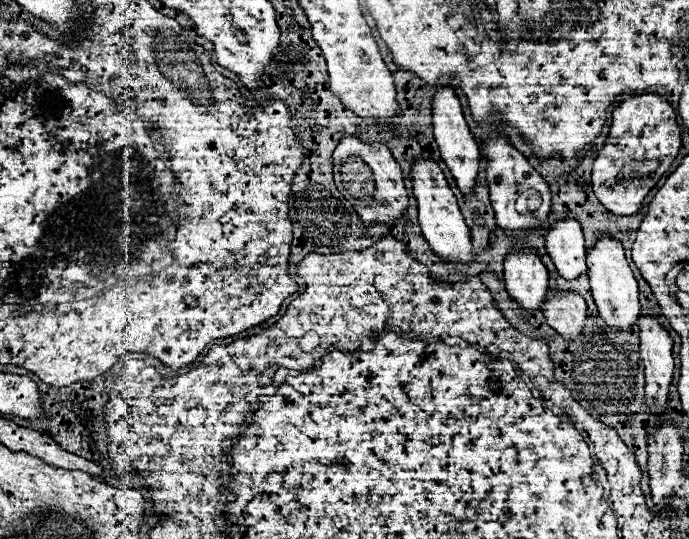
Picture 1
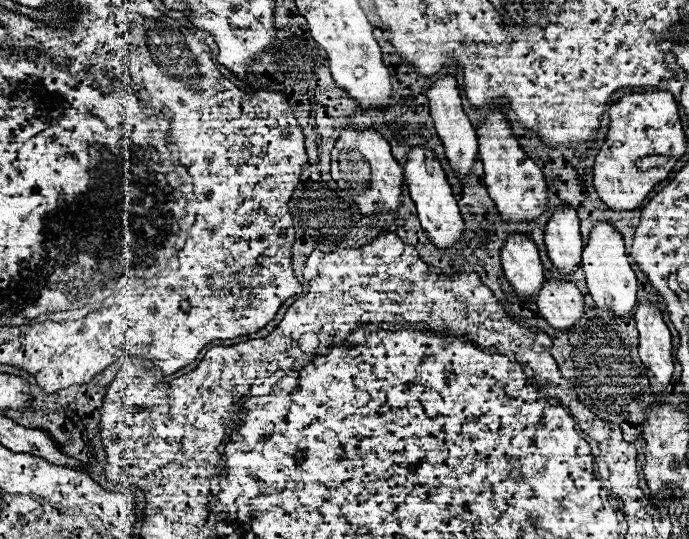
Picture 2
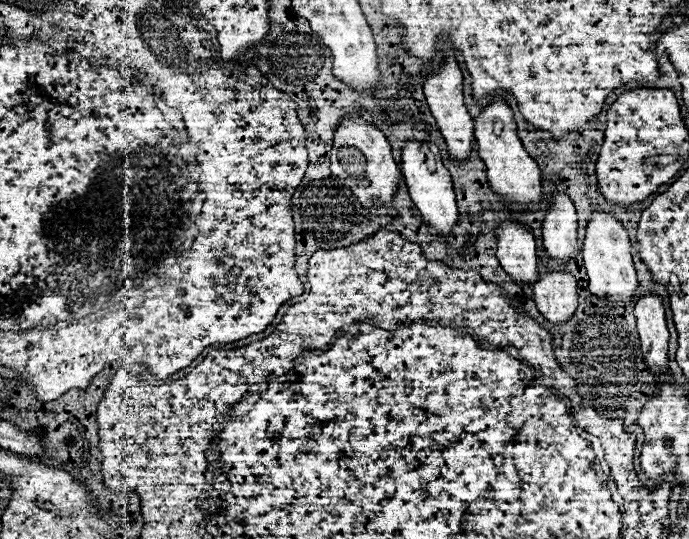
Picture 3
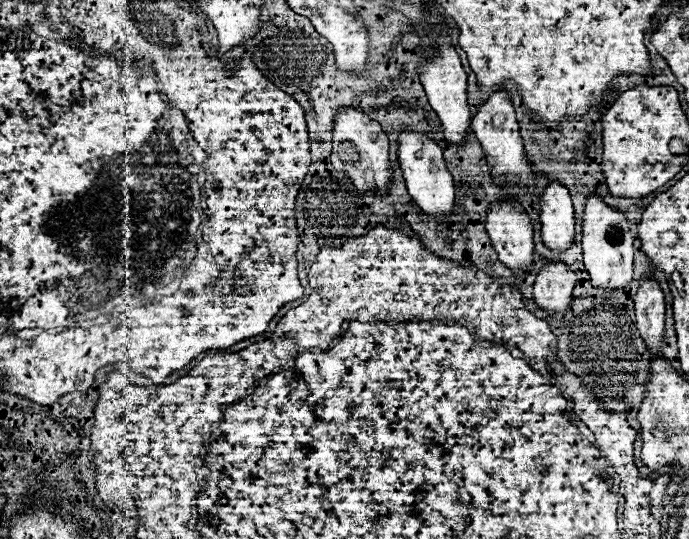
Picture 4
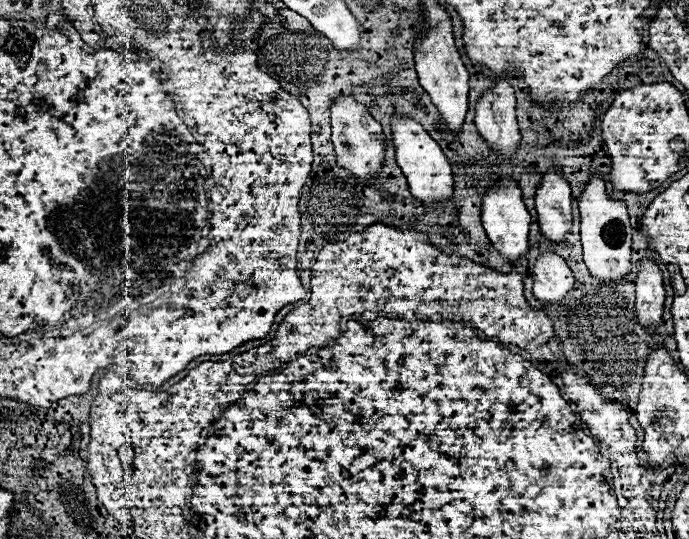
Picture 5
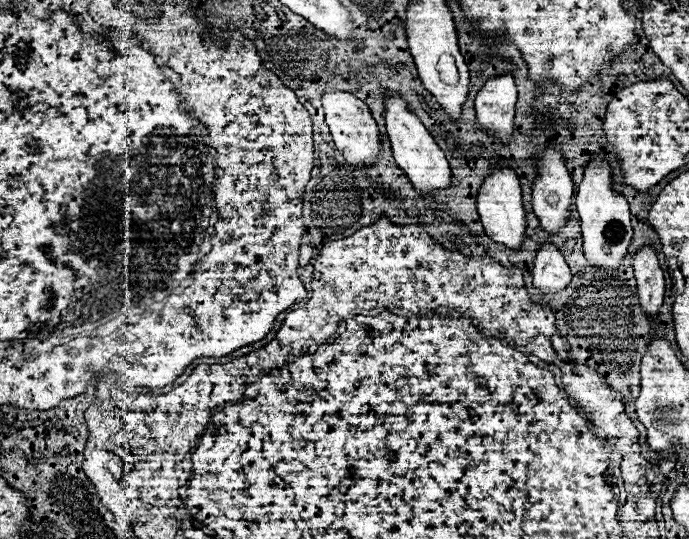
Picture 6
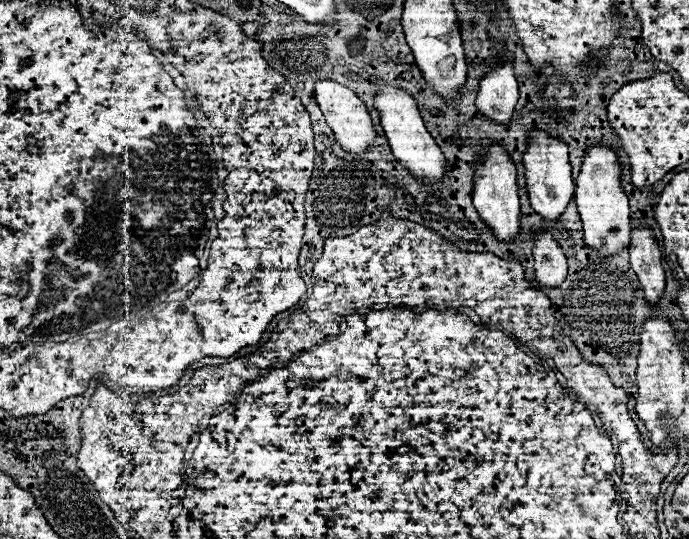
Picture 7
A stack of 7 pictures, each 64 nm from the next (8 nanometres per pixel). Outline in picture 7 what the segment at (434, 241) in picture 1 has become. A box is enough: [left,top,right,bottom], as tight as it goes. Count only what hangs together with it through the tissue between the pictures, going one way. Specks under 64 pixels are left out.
[374,86,446,182]

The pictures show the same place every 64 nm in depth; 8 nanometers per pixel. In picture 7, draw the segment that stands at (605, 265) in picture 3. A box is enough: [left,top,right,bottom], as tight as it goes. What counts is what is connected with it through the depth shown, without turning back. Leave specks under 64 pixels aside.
[574,144,632,258]

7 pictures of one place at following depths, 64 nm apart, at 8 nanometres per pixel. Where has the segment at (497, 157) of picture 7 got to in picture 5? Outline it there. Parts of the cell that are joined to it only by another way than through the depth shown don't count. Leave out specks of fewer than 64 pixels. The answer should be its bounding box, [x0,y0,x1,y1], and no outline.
[482,180,532,262]

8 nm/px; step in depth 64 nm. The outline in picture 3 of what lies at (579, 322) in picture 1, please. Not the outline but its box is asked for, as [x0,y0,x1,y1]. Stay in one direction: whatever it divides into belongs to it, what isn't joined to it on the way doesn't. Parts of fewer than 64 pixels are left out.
[534,272,578,324]

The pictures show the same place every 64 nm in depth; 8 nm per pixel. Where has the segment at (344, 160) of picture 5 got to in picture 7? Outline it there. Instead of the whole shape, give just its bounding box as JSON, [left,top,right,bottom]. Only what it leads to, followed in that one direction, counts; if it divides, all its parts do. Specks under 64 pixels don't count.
[316,80,376,154]

